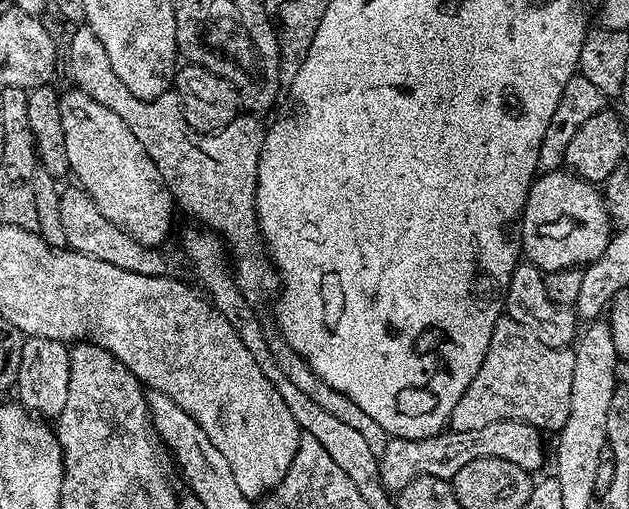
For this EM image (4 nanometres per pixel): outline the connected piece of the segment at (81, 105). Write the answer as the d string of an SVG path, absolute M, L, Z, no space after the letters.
M78 90L70 91L63 92L59 97L61 130L65 130L65 155L69 158L70 175L79 179L78 187L91 197L100 214L109 218L113 226L125 230L125 234L129 234L138 244L144 244L147 248L162 245L162 240L171 232L177 205L161 178L161 170L157 170L153 158L145 154L145 146L137 142L133 130L129 130L129 126L125 126L125 122L121 122L121 118L113 114L113 110L101 106L101 102L89 98L89 94Z

